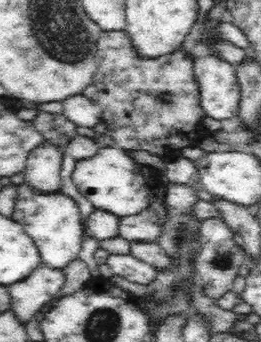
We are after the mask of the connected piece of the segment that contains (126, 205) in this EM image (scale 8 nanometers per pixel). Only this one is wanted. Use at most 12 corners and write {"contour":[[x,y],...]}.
{"contour":[[119,147],[77,160],[71,178],[119,217],[163,197],[157,171]]}

